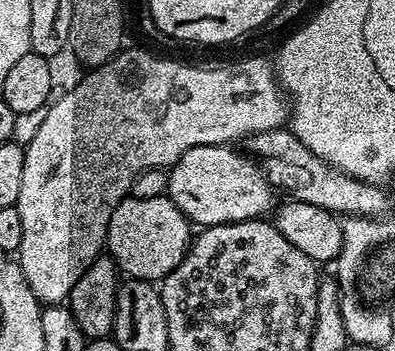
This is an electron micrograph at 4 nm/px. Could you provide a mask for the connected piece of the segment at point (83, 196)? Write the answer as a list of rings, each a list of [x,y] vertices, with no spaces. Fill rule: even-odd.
[[[125,48],[109,62],[90,69],[73,88],[64,91],[57,97],[48,103],[46,119],[39,126],[35,136],[32,136],[29,144],[24,147],[23,181],[19,183],[19,196],[16,204],[19,220],[23,220],[23,244],[19,251],[21,271],[31,292],[35,292],[38,302],[45,306],[64,303],[68,299],[71,288],[75,288],[79,276],[87,272],[87,268],[95,259],[102,257],[106,249],[105,237],[107,228],[111,224],[111,212],[115,212],[115,208],[124,198],[130,197],[133,181],[144,170],[171,168],[181,159],[183,152],[196,146],[224,146],[236,143],[236,138],[238,140],[247,139],[255,132],[280,130],[291,118],[291,107],[287,101],[287,95],[275,77],[275,70],[270,59],[268,62],[265,58],[245,58],[242,62],[225,62],[222,66],[184,66],[183,63],[176,62],[173,58],[156,58],[155,55],[148,54],[145,50]]]

